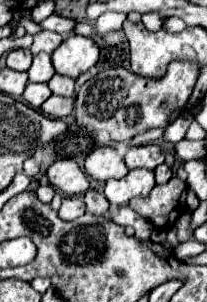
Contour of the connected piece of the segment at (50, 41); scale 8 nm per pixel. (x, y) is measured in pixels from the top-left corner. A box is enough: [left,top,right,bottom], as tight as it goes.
[31,31,63,55]

